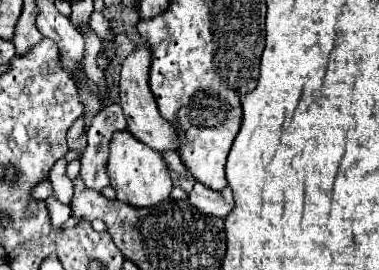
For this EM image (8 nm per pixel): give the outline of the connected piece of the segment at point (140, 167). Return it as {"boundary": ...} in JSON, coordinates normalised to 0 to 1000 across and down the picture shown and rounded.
{"boundary":[[[311,481],[290,526],[285,652],[290,689],[306,704],[306,733],[343,763],[406,763],[433,748],[454,704],[454,667],[427,570],[380,541],[338,481]]]}

